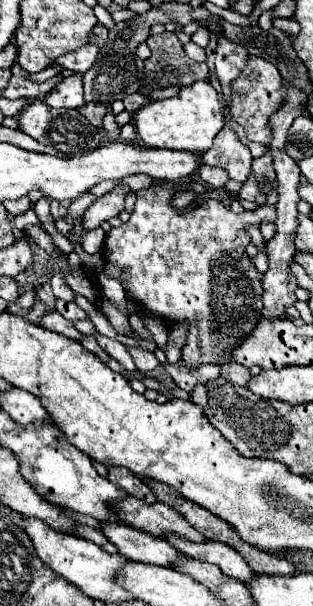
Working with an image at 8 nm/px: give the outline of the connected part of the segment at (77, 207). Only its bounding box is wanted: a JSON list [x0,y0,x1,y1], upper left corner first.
[64,192,96,224]

